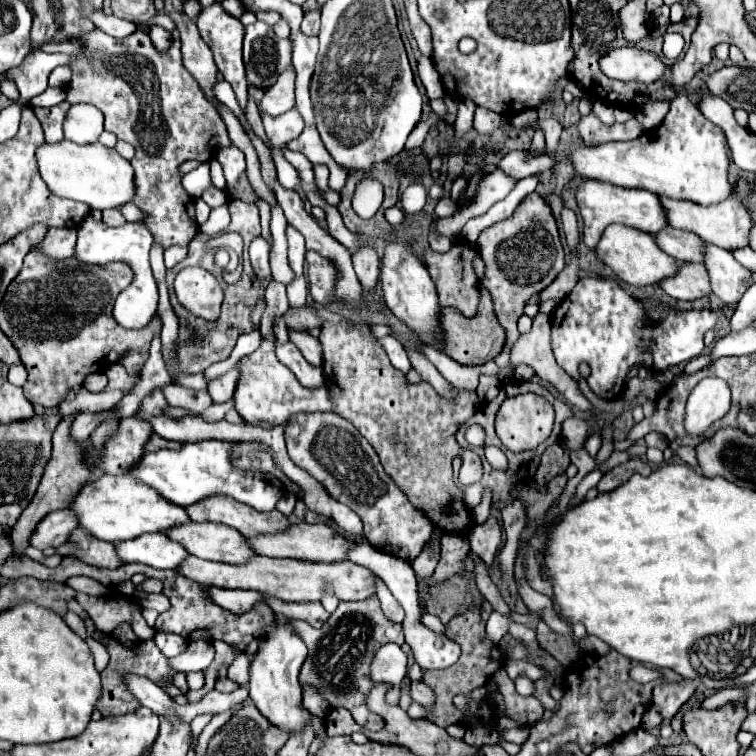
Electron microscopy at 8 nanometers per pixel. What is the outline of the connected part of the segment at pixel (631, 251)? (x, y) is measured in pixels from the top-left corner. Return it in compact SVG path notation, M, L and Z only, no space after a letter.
M611 224L599 240L595 252L599 260L603 260L619 280L631 286L653 286L669 276L675 276L679 270L679 262L657 246L655 236L637 228L627 228L623 224Z

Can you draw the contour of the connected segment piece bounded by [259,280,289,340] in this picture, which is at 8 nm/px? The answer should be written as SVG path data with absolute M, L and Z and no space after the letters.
M274 280L270 281L265 290L265 299L266 308L261 319L259 331L263 338L275 340L272 330L274 318L284 315L289 309L286 286Z

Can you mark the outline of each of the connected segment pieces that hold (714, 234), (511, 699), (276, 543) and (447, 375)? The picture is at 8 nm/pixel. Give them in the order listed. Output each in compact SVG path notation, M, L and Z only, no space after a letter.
M665 198L663 206L667 208L669 226L673 226L677 230L689 230L689 232L697 234L703 242L715 244L725 250L739 250L739 248L749 246L749 230L753 228L755 222L753 222L749 210L737 198L729 198L729 200L715 204L715 206L699 206L693 202Z
M505 668L497 670L497 674L493 674L493 680L497 682L499 692L505 698L505 716L509 716L511 720L523 724L523 726L531 726L535 722L539 722L545 716L545 708L534 696L519 696L515 692L513 680L507 676Z
M299 522L293 524L287 532L279 532L273 536L257 536L249 540L251 548L269 558L295 558L295 560L309 560L309 562L337 562L337 560L347 560L345 550L349 550L349 540L335 532L333 528L325 524L307 524Z
M419 342L419 344L421 344L421 352L427 356L427 360L433 362L435 368L443 374L443 378L455 388L463 388L463 390L475 392L481 374L497 376L497 372L499 372L499 366L495 362L487 362L485 366L469 368L469 366L457 364L455 360L449 360L449 356L445 352L441 352L441 350L433 348L433 346L425 346L425 342Z

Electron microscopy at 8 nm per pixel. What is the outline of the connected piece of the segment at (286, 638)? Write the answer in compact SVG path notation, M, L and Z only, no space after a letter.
M273 626L265 630L257 656L251 662L251 682L249 696L255 702L257 710L281 732L297 734L307 728L313 728L315 734L325 734L325 724L307 708L303 708L303 690L299 684L299 670L307 658L307 646L293 632L291 626Z

